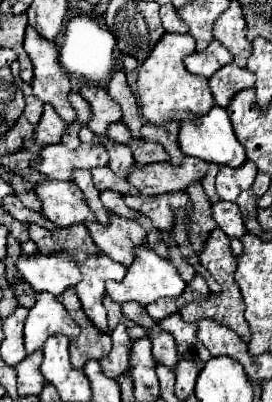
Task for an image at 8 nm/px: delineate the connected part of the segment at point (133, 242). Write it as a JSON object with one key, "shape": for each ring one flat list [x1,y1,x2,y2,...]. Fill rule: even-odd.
{"shape":[[109,213,109,219,109,227,101,223,85,223,85,227,91,231,93,241,107,257,129,267,135,259,135,249,147,243,147,231,137,221,121,219,113,213]]}

